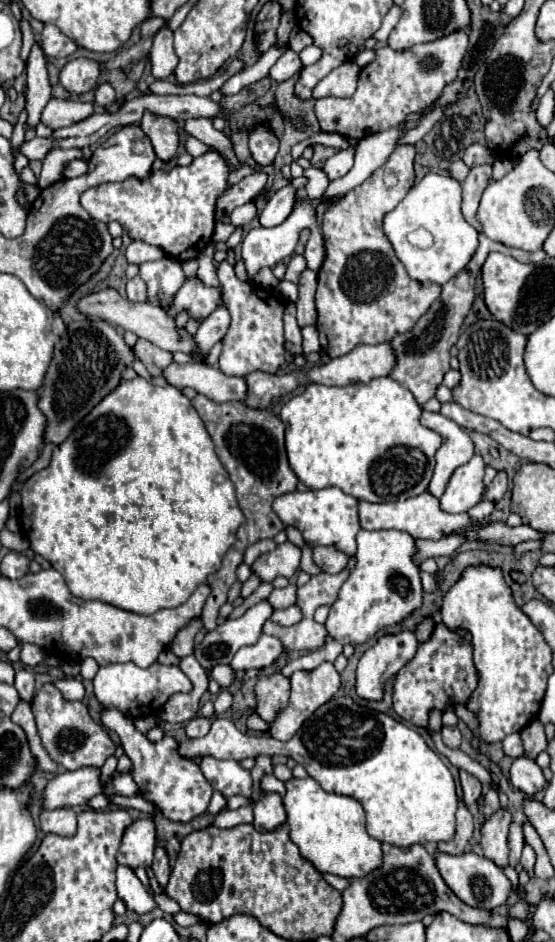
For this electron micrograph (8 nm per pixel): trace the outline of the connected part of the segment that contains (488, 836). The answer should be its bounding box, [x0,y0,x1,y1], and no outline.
[480,808,512,868]

